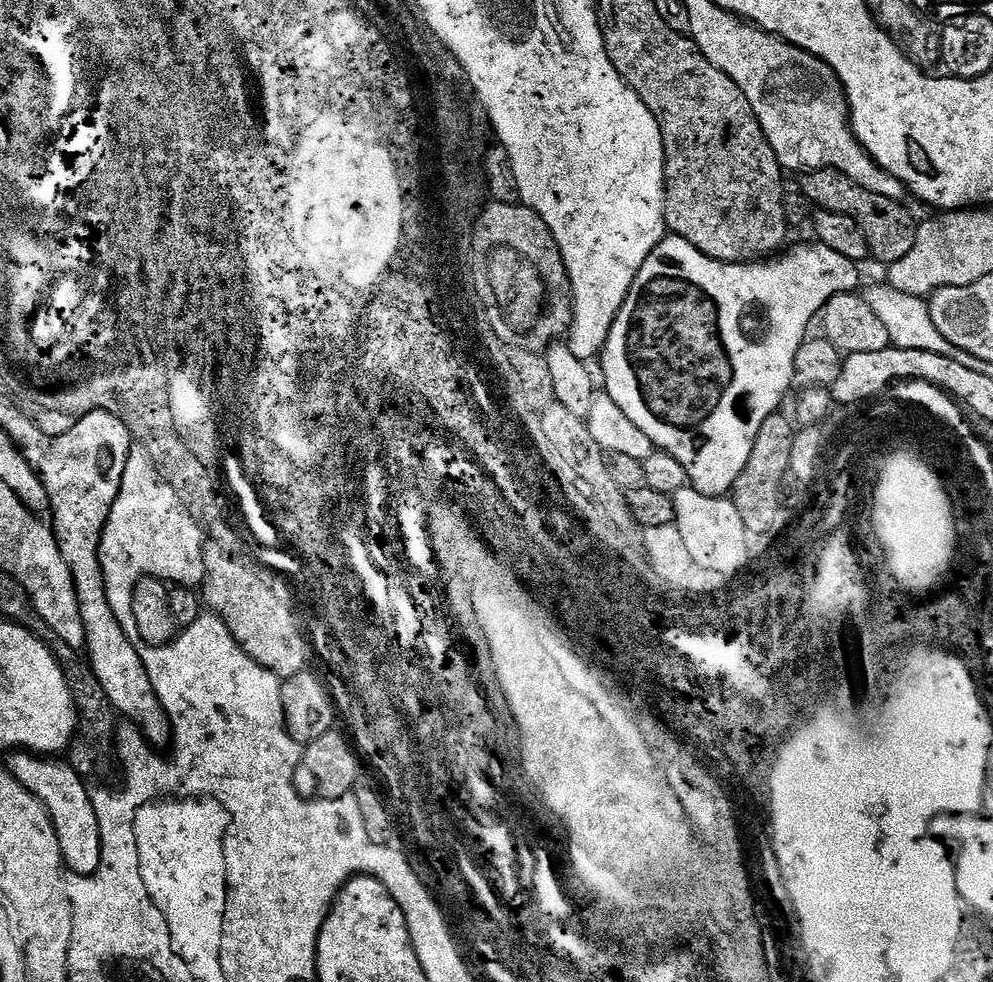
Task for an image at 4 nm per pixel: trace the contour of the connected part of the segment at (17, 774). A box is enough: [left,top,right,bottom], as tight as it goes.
[6,750,102,876]

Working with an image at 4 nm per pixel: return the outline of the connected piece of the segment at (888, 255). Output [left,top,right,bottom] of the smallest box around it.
[799,168,918,266]

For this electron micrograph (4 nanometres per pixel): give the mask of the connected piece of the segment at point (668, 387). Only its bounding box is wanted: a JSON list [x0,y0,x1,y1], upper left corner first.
[598,235,860,497]

